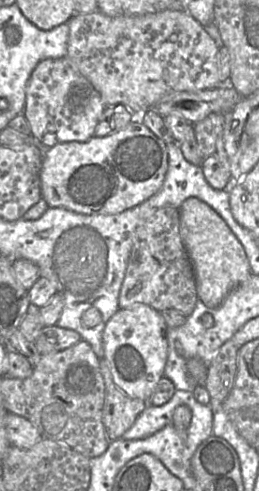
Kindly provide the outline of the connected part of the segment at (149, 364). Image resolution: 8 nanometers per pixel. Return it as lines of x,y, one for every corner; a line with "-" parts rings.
145,304
119,309
103,330
104,358
114,383
129,397
148,401
164,376
168,327
161,312

